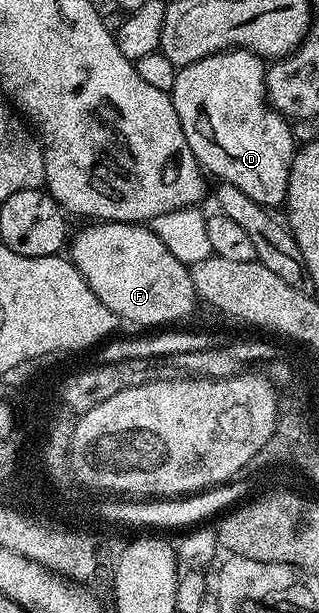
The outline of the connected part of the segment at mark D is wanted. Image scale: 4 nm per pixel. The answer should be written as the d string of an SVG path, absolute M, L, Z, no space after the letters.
M237 49L199 59L195 63L178 68L171 96L175 111L179 115L179 123L181 124L183 135L187 139L187 143L191 147L198 165L201 166L206 174L212 175L214 173L215 176L221 177L217 179L220 179L226 185L237 185L239 191L243 191L248 197L255 199L255 203L260 205L274 207L273 205L280 206L284 202L285 187L289 183L289 168L293 166L295 144L293 145L293 133L289 130L290 122L282 117L273 105L270 104L270 99L267 96L267 69L263 64L262 58L254 56L253 53L246 52L245 49Z

